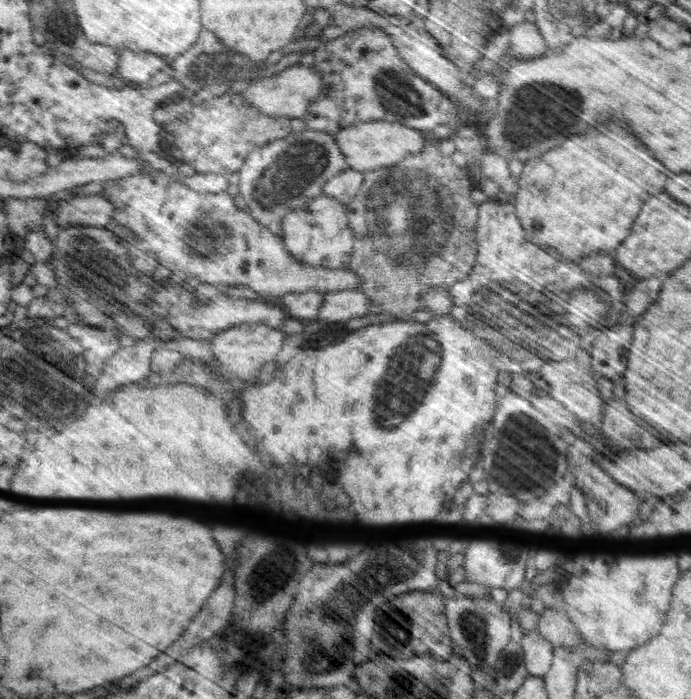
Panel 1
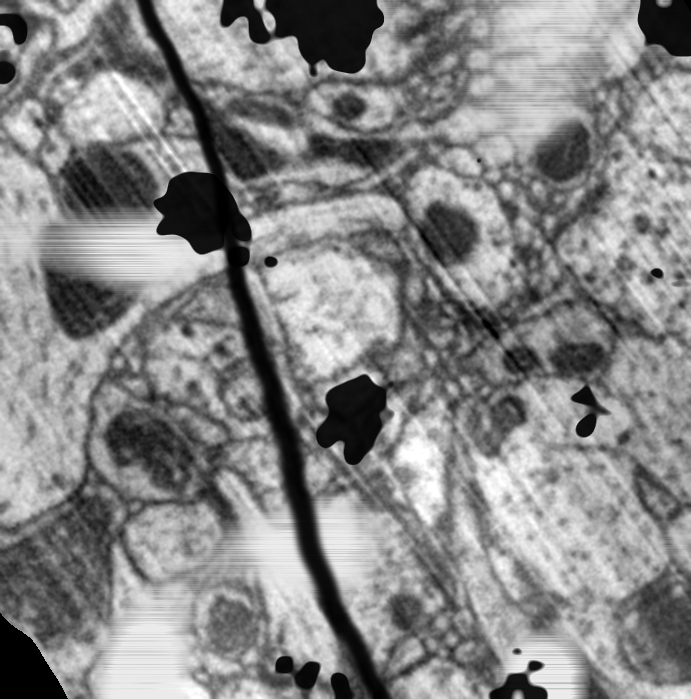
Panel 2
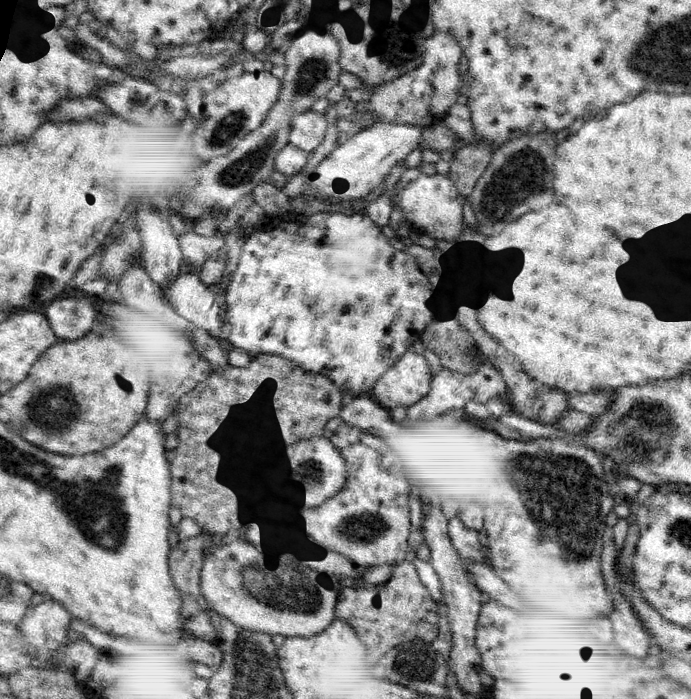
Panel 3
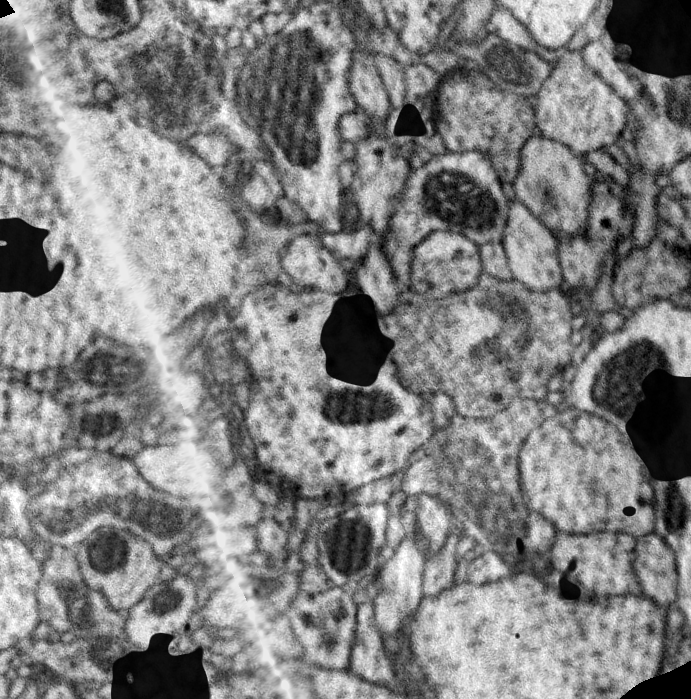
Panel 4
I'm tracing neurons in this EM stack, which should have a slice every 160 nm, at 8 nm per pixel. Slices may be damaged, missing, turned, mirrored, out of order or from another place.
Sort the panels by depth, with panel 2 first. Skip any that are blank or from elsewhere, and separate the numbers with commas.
2, 3, 4, 1

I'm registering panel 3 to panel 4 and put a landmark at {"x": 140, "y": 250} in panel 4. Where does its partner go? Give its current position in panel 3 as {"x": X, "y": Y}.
{"x": 556, "y": 285}

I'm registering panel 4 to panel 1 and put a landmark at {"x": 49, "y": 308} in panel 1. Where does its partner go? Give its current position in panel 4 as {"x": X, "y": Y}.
{"x": 241, "y": 59}

